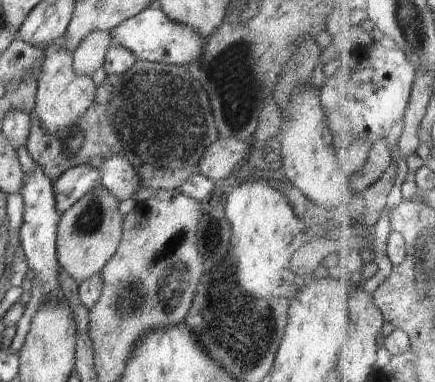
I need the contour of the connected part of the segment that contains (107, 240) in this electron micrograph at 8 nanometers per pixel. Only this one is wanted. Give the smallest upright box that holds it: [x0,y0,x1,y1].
[56,182,124,284]

